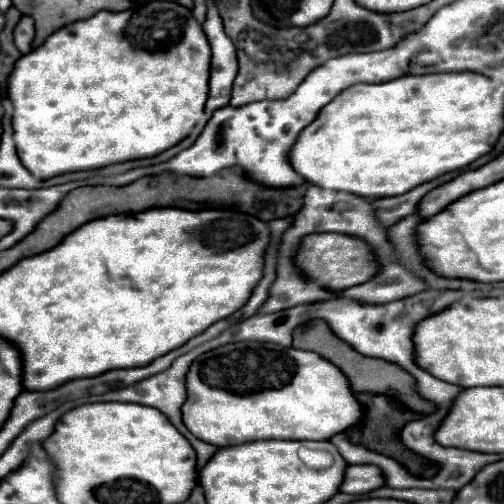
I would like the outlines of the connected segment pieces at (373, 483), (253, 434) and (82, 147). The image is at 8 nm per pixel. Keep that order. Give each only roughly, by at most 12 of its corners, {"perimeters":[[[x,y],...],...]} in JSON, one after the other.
{"perimeters":[[[348,465],[342,493],[362,495],[384,485],[372,465]],[[240,341],[186,373],[182,421],[230,447],[362,417],[312,351]],[[154,1],[60,27],[8,77],[36,179],[190,135],[212,51]]]}

